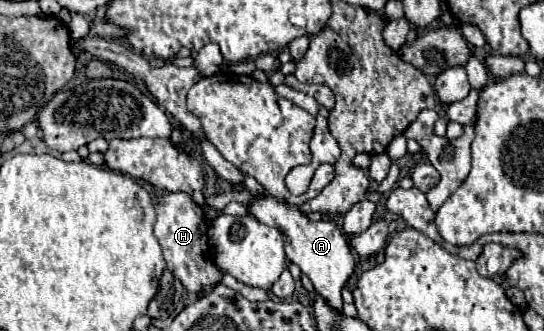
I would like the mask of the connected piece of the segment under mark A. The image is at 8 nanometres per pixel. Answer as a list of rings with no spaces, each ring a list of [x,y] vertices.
[[[271,195],[257,197],[255,203],[251,205],[251,213],[261,223],[281,231],[281,235],[285,239],[285,253],[287,253],[289,261],[295,263],[313,281],[317,295],[321,295],[333,311],[341,313],[341,309],[343,309],[341,289],[347,283],[347,279],[351,277],[351,273],[355,269],[355,261],[353,261],[353,253],[349,249],[349,241],[337,229],[337,225],[331,219],[311,223],[307,219],[307,215],[301,213],[297,207],[291,209],[291,207],[287,207],[287,203],[277,201]]]

